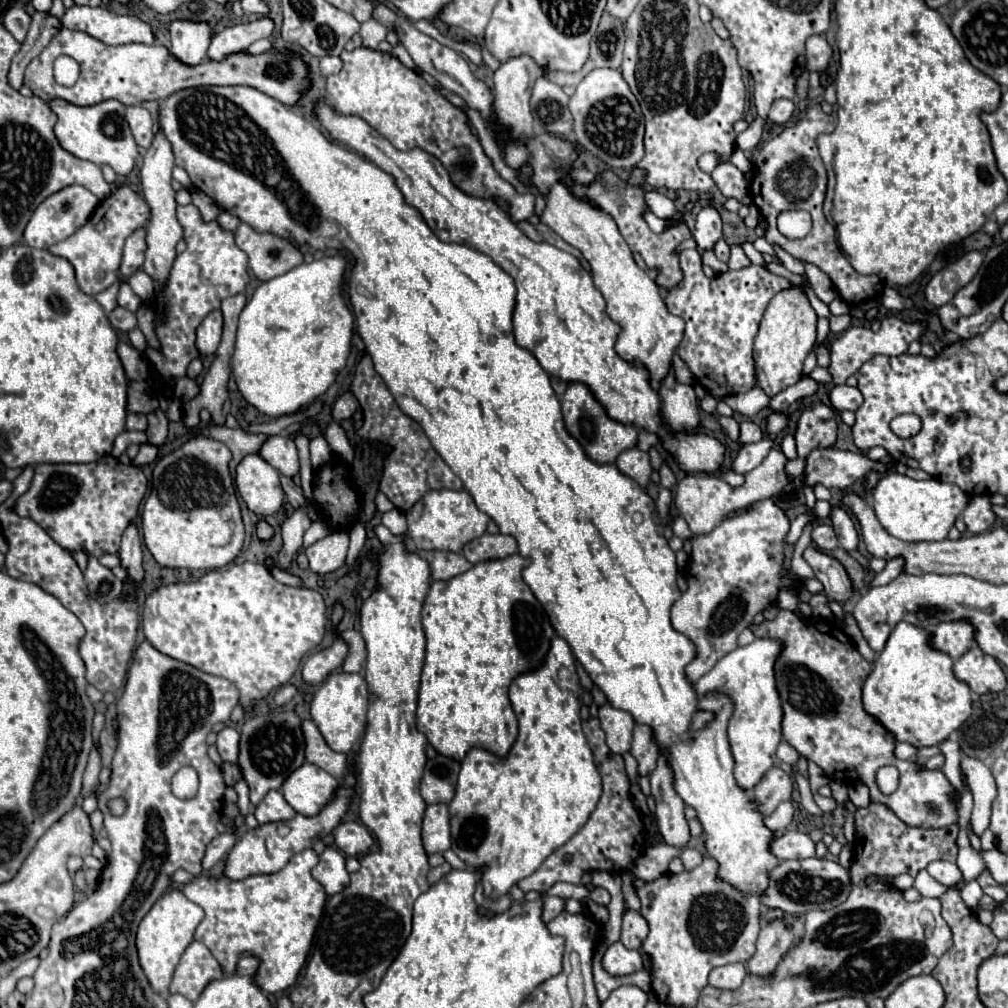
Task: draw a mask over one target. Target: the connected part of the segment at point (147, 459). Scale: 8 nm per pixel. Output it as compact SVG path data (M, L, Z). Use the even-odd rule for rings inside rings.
M145 443L145 445L141 445L141 449L139 449L139 453L137 453L137 457L133 459L133 463L135 465L147 465L147 463L153 463L155 459L157 459L157 447L155 445L149 445L149 443Z

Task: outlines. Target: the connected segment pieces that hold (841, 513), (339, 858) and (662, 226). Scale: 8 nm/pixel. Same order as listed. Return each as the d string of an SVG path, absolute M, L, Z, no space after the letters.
M833 507L831 511L831 523L835 527L837 539L839 539L839 547L843 547L845 551L853 551L859 545L859 535L855 529L855 523L851 521L849 513L843 507Z
M327 847L319 855L319 863L313 867L311 873L325 887L329 897L335 893L341 893L349 885L349 873L345 869L345 857L335 847Z
M647 211L647 213L645 213L645 221L649 223L651 231L655 231L655 233L663 233L663 231L667 231L669 227L673 227L673 225L675 225L673 221L665 221L665 219L655 217L651 211Z

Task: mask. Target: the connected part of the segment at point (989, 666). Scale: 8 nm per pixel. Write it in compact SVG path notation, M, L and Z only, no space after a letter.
M977 645L955 661L953 671L955 677L969 683L977 695L999 693L1007 687L1007 679L999 661L983 653Z

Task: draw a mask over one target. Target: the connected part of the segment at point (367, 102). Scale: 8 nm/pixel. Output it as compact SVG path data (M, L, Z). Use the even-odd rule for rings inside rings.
M367 47L343 51L341 61L343 69L337 75L327 77L327 97L337 111L365 119L399 151L421 147L423 151L435 155L461 191L483 199L501 197L509 201L509 217L515 223L533 215L535 195L521 195L513 189L511 183L499 177L489 157L483 153L479 139L471 135L465 113L451 105L443 95L439 95L425 79L407 69L397 57Z

